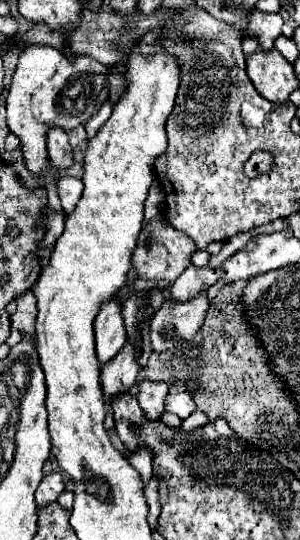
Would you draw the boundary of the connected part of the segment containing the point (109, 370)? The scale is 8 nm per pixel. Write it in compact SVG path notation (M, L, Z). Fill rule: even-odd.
M127 339L125 347L119 351L119 355L115 359L111 359L111 363L103 363L101 365L101 385L103 385L103 393L105 393L105 403L109 403L109 399L113 399L115 395L129 391L131 385L135 385L137 373L141 371L141 363L139 363L141 355L135 349L135 343L131 339Z

